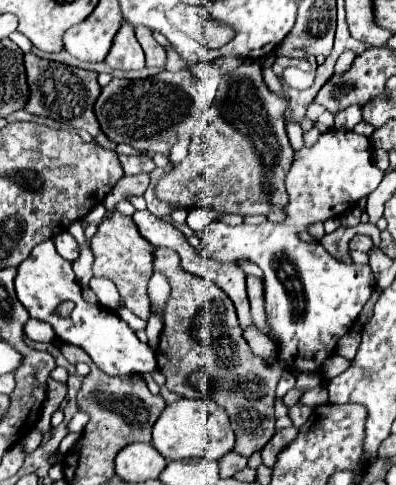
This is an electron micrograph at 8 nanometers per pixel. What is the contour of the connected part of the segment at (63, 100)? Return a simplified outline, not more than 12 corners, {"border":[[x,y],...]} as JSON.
{"border":[[26,54],[26,110],[86,130],[106,150],[98,74]]}

